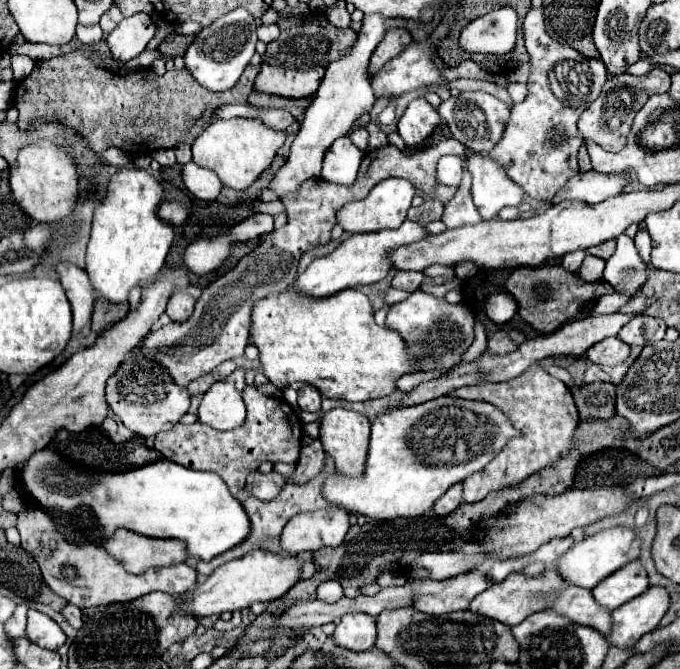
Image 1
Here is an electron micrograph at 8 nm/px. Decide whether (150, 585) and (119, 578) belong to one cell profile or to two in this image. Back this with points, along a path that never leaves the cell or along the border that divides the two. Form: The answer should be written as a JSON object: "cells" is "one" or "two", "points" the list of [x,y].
{"cells":"one","points":[[135,582]]}

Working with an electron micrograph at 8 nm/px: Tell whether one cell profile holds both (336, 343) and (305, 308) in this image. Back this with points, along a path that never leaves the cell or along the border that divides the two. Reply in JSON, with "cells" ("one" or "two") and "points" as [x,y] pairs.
{"cells":"one","points":[[322,339]]}

